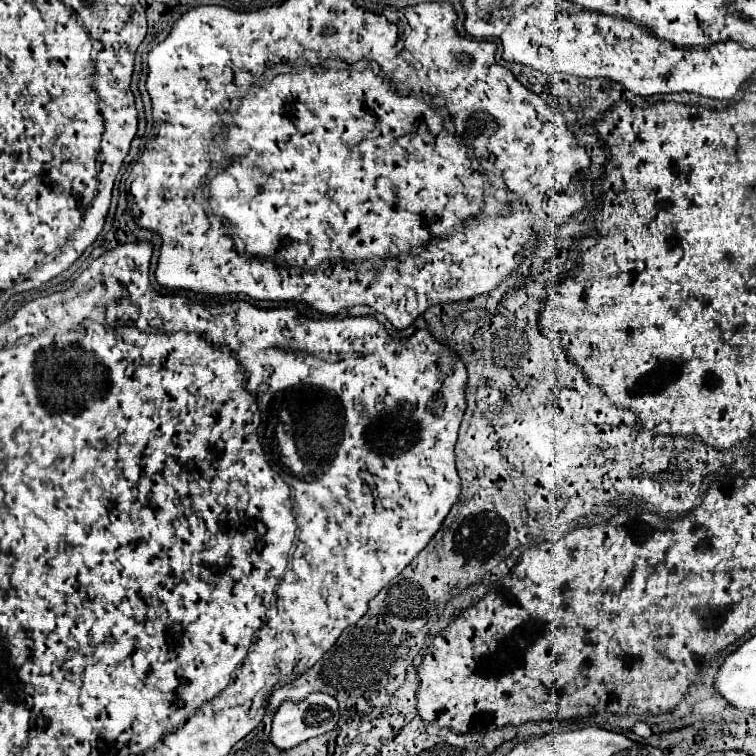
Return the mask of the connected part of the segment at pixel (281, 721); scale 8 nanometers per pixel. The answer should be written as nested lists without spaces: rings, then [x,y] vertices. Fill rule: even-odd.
[[[312,693],[308,695],[304,701],[300,703],[292,703],[292,701],[284,701],[282,707],[276,711],[274,715],[274,723],[272,723],[272,743],[278,749],[290,749],[296,747],[312,737],[324,735],[328,731],[332,731],[336,727],[340,719],[340,709],[338,709],[338,701],[326,693]]]

